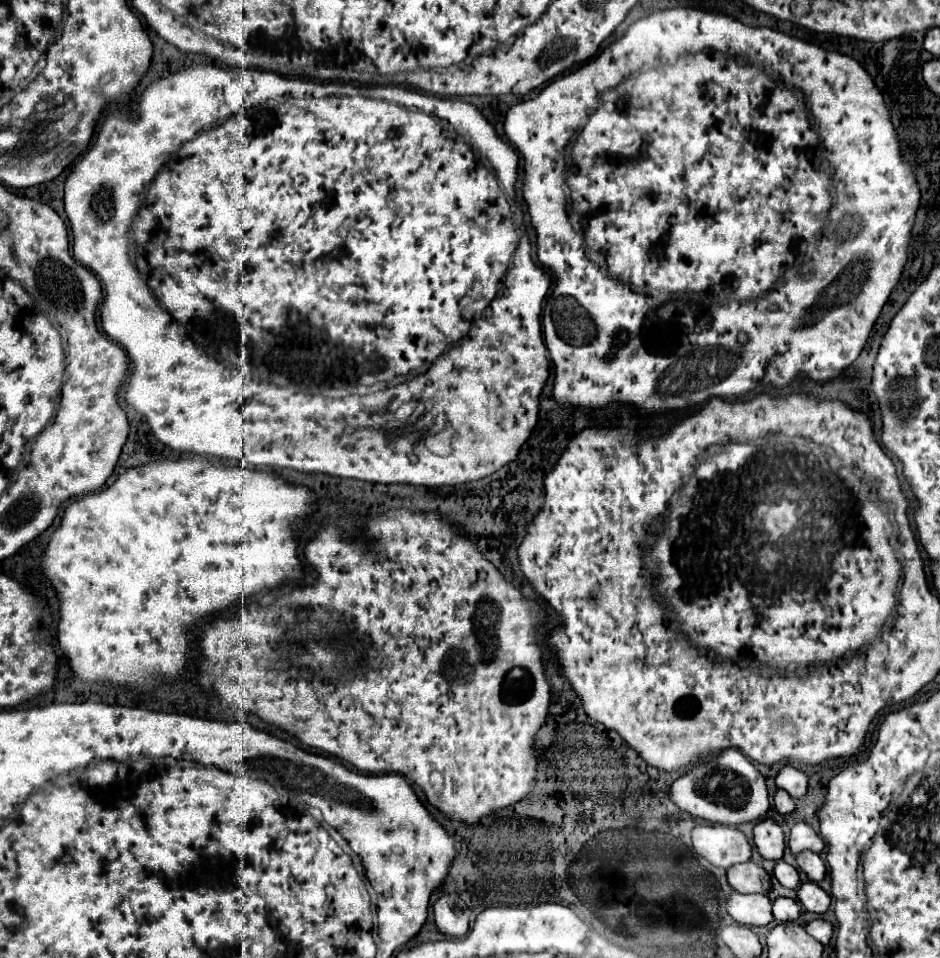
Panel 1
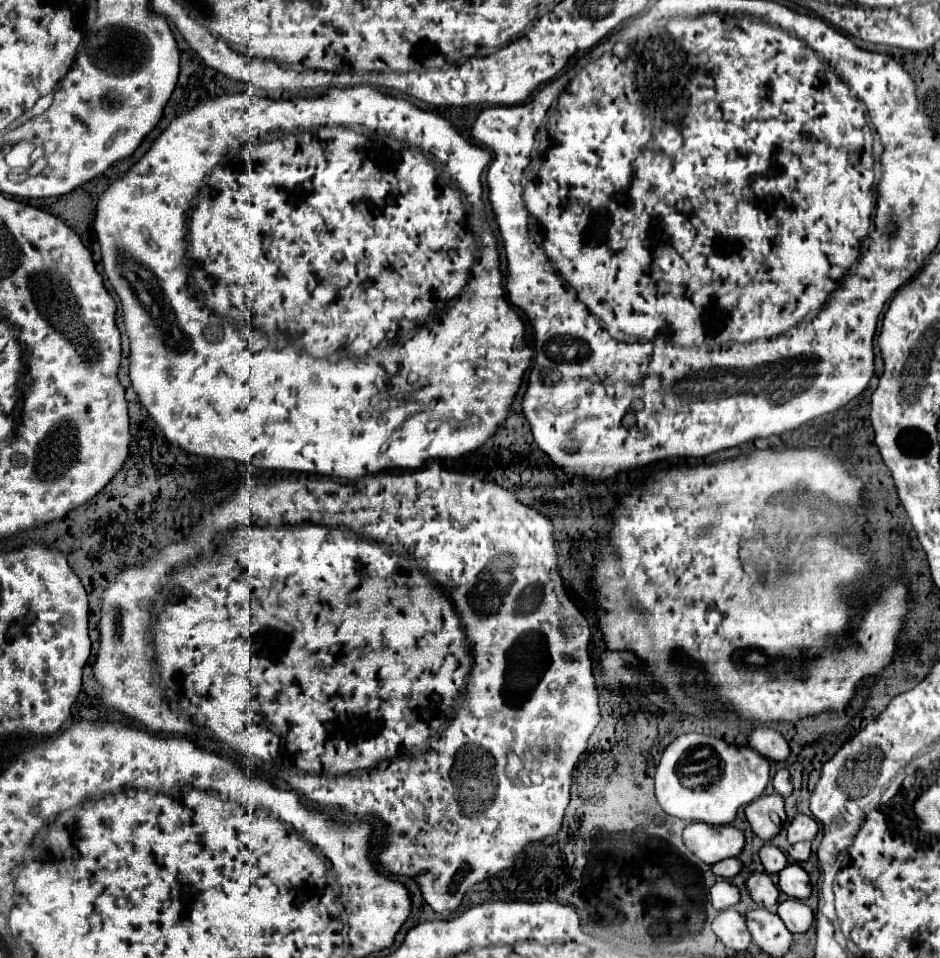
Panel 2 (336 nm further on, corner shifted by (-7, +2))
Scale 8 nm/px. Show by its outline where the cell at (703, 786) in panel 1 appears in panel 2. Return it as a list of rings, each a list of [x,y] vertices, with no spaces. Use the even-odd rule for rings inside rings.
[[[683,734],[673,740],[657,766],[655,794],[659,806],[677,818],[727,826],[735,810],[757,800],[769,782],[769,760],[753,748],[705,734]]]

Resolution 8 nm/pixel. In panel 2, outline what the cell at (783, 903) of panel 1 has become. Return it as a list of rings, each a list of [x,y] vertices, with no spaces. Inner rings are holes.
[[[751,874],[747,880],[747,890],[751,898],[757,902],[757,906],[771,908],[777,904],[779,888],[773,884],[769,874]]]

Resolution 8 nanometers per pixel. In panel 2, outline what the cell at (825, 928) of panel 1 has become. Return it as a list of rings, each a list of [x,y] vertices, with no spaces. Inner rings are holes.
[[[793,898],[785,900],[783,904],[779,904],[777,914],[783,918],[785,926],[787,926],[793,934],[807,932],[807,930],[813,926],[813,922],[815,922],[811,908],[809,908],[807,904],[803,904],[803,902],[799,902],[799,900],[793,900]]]

